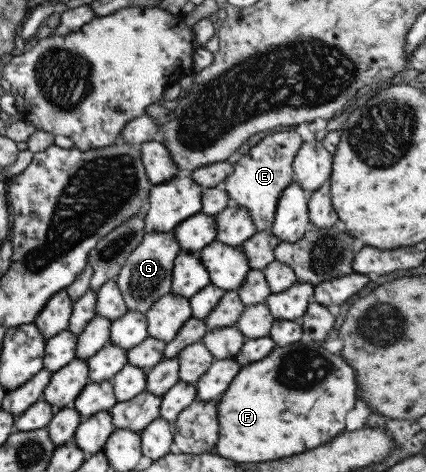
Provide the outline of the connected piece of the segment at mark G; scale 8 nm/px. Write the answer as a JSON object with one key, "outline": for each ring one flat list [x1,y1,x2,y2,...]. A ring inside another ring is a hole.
{"outline":[[173,231,145,233,142,236,140,243,130,252,114,279,129,311,138,311,145,315,158,297,170,292,171,269,178,253,180,249]]}

